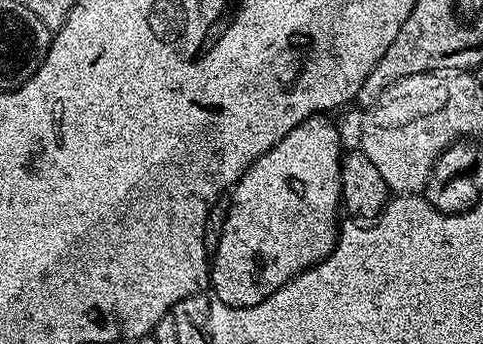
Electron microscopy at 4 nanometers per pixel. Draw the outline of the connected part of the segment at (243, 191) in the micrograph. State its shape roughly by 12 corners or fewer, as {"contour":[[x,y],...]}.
{"contour":[[319,113],[228,195],[208,283],[260,305],[332,253],[344,146]]}

